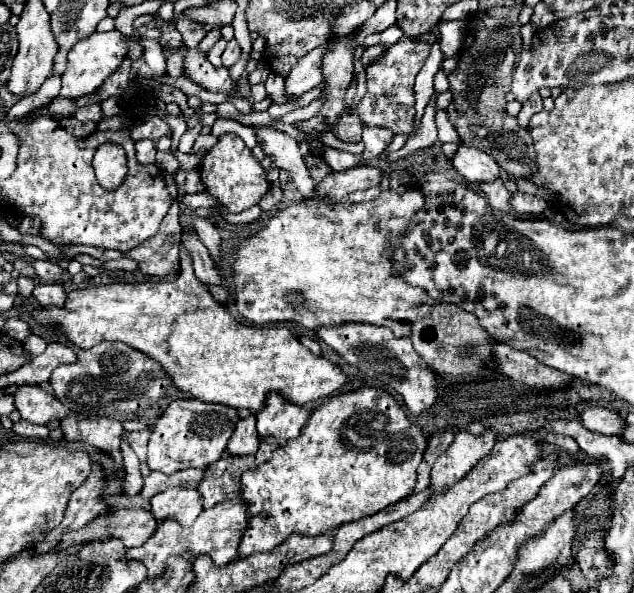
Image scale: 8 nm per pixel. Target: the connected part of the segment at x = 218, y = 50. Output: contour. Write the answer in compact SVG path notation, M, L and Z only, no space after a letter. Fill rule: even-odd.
M221 37L221 39L219 39L219 41L209 49L209 53L207 53L209 61L211 61L215 67L219 67L219 65L221 65L221 53L223 53L225 45L227 45L227 41Z

